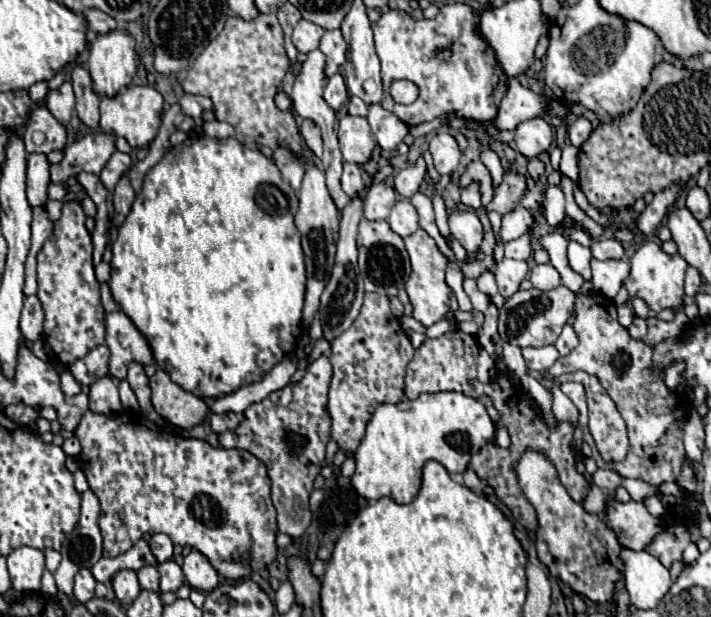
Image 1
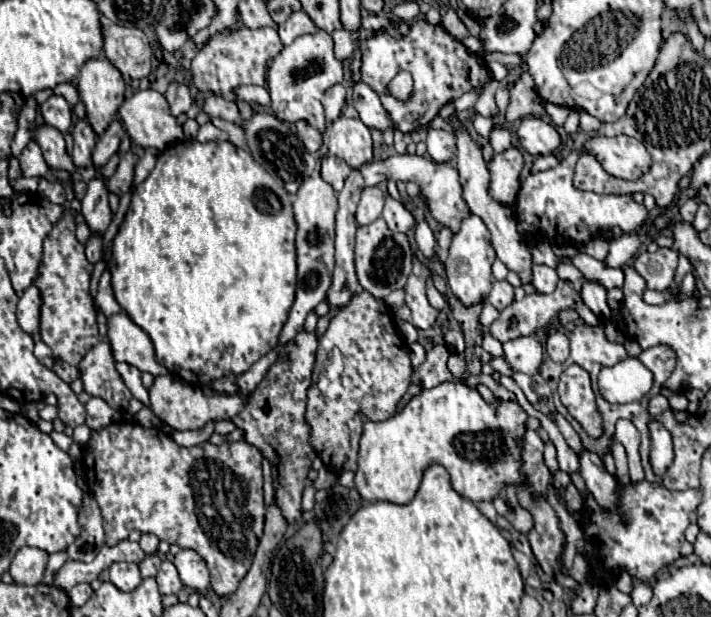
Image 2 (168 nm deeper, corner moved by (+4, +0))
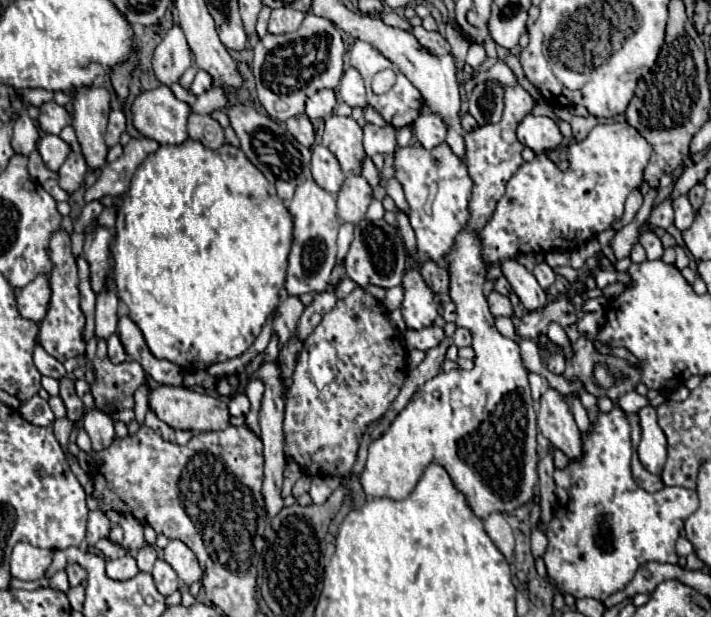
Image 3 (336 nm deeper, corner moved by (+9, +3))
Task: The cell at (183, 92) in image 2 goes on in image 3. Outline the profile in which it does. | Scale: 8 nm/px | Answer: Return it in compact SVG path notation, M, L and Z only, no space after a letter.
M172 25L172 29L162 39L162 43L154 49L154 55L152 55L154 75L160 83L172 85L180 81L182 73L190 65L192 65L192 53L184 39L182 27Z

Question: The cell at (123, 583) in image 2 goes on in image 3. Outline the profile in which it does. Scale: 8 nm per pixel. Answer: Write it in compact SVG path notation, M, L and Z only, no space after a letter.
M124 555L122 559L110 559L106 563L106 573L110 579L118 579L118 581L126 581L132 579L138 573L138 565L136 559L132 555Z

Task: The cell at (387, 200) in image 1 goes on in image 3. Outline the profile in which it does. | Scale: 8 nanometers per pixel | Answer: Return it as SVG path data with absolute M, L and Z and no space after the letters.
M348 175L336 195L336 211L344 223L360 223L372 201L372 187L362 175Z

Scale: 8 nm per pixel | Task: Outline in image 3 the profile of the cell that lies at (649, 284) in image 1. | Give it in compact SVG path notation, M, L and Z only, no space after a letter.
M642 229L638 241L640 241L640 245L646 249L646 255L648 255L650 261L662 257L662 251L664 251L664 249L662 249L662 243L660 243L660 239L656 237L656 233L652 233L652 229Z

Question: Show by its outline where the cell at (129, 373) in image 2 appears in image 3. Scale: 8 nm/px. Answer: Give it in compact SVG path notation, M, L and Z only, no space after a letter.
M114 333L110 339L108 339L108 357L112 363L122 363L128 359L122 343L120 343L120 337Z

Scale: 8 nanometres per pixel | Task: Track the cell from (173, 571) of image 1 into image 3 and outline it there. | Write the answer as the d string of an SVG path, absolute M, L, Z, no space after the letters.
M158 559L158 561L154 563L152 577L154 577L156 589L158 589L162 595L172 595L172 593L178 589L178 575L176 575L176 571L174 571L164 559Z

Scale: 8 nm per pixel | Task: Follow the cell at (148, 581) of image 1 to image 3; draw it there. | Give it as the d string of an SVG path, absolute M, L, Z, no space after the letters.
M144 545L136 555L140 571L152 571L152 565L154 565L156 559L158 559L158 553L156 553L156 549L152 545Z

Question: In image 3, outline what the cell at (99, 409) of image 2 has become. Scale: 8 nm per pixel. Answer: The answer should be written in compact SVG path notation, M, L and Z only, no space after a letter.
M88 411L84 415L84 431L92 441L92 449L98 453L104 447L110 447L114 441L114 425L112 419L104 411Z

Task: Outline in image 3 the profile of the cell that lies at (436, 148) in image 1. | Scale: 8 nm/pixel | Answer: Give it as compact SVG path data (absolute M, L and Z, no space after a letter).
M428 113L422 115L414 121L416 127L416 137L418 141L426 147L426 149L434 149L436 145L444 143L446 135L448 135L448 125L444 123L444 119L440 119L440 115L436 113Z

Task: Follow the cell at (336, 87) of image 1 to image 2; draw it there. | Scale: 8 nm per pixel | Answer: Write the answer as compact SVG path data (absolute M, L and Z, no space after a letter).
M337 84L337 86L331 86L329 90L325 90L323 98L321 98L321 104L325 108L325 116L329 122L337 120L339 114L341 114L341 108L345 104L345 88L343 84Z

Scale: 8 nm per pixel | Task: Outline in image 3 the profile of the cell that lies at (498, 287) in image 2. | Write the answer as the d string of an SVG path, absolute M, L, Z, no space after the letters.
M492 291L488 295L488 305L490 305L490 313L494 317L512 317L512 313L514 313L510 299L500 295L500 293L496 293L496 291Z

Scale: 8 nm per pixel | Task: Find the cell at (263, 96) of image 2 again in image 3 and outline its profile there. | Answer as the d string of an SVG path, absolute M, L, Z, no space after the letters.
M198 71L196 77L194 77L194 81L192 81L192 85L190 85L186 91L192 93L192 95L200 95L200 93L206 91L208 87L210 87L210 75L208 75L206 71Z

